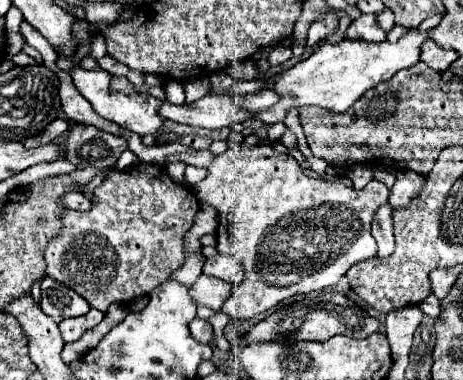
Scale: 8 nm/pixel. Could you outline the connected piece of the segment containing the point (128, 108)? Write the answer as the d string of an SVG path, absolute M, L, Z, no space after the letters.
M78 64L72 70L72 80L74 86L80 90L80 94L92 104L92 108L106 120L116 122L140 136L152 134L156 138L158 144L174 144L180 142L180 136L174 132L162 132L162 124L166 122L166 118L158 112L162 104L181 105L185 102L184 84L178 80L169 80L164 84L164 98L152 98L152 96L126 96L120 92L112 92L110 90L110 74L106 70L82 70Z

